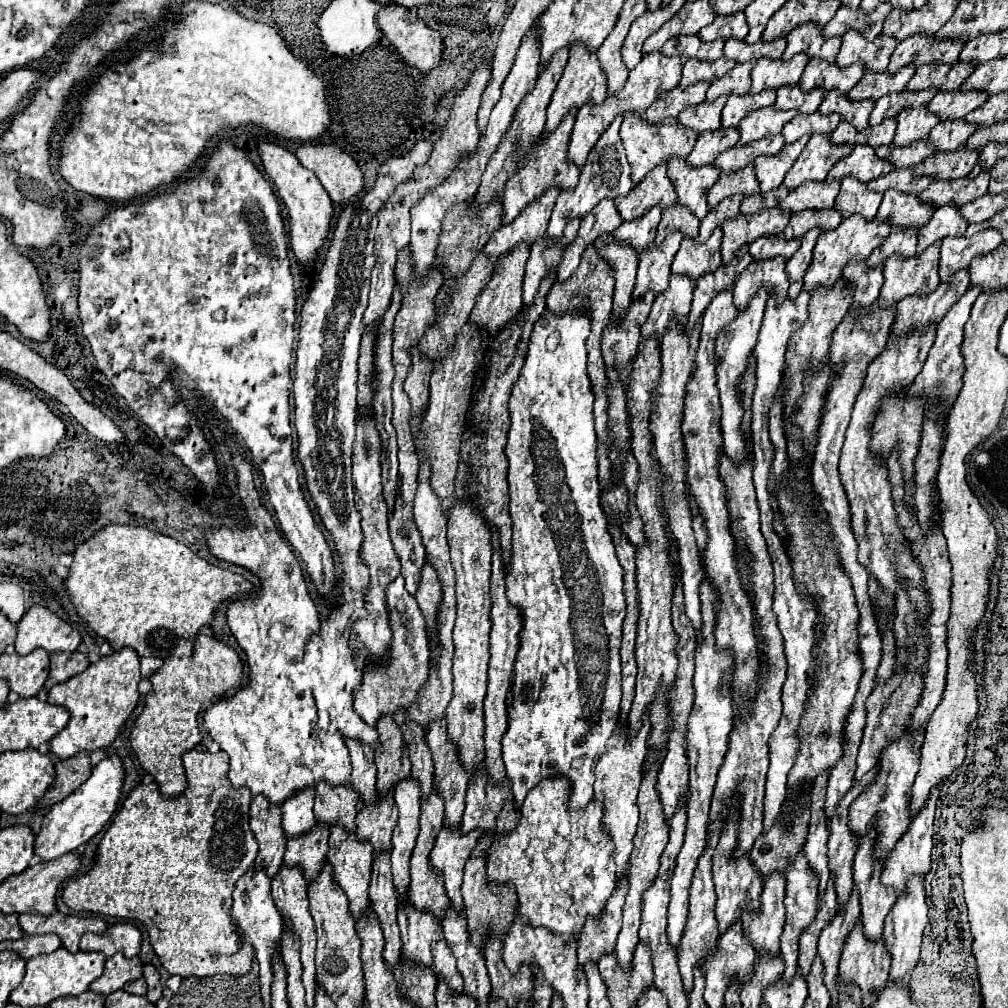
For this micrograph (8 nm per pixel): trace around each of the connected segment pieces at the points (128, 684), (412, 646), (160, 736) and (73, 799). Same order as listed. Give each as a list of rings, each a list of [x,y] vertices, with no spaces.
[[[125,647],[91,663],[83,673],[73,675],[71,681],[51,687],[47,701],[51,705],[67,707],[71,711],[71,721],[59,735],[51,739],[49,751],[61,759],[67,759],[79,751],[97,751],[101,747],[109,747],[117,737],[119,727],[127,721],[139,701],[139,681],[139,655]]]
[[[401,575],[389,585],[387,601],[393,625],[393,665],[389,665],[389,673],[373,673],[373,669],[365,669],[363,685],[355,691],[355,711],[371,727],[377,727],[377,721],[383,715],[395,715],[399,709],[407,711],[409,707],[413,707],[419,699],[419,689],[429,679],[429,647],[425,619],[421,617],[421,609],[415,597],[407,593]]]
[[[199,635],[189,663],[169,657],[163,667],[151,677],[151,693],[145,699],[145,709],[131,729],[131,747],[137,753],[143,769],[155,777],[163,797],[175,799],[187,789],[183,755],[201,743],[199,713],[207,703],[215,703],[227,691],[241,685],[243,667],[239,655],[211,635]]]
[[[113,753],[103,761],[99,761],[93,767],[91,777],[81,787],[77,787],[69,797],[55,803],[53,809],[43,817],[41,831],[37,833],[35,855],[39,855],[43,861],[49,861],[69,851],[75,851],[79,845],[87,843],[93,835],[97,835],[103,829],[103,825],[111,819],[111,815],[117,811],[123,791],[123,781],[125,781],[125,769],[119,753]]]

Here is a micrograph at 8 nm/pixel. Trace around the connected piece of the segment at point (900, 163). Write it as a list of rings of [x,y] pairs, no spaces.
[[[923,141],[921,145],[911,145],[905,149],[897,149],[895,145],[877,147],[875,153],[879,159],[887,157],[895,165],[895,169],[913,169],[915,165],[919,165],[921,161],[931,157],[933,149],[929,149],[929,145],[925,145],[925,141]]]

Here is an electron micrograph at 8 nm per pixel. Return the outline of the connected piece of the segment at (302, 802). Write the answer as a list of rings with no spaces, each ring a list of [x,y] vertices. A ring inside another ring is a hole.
[[[305,789],[305,793],[297,793],[297,797],[289,797],[289,801],[281,805],[285,839],[307,835],[315,827],[313,797],[313,789]]]

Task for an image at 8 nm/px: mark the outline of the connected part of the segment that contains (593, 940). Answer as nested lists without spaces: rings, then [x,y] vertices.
[[[627,885],[625,889],[615,889],[599,921],[593,921],[593,919],[585,921],[583,933],[579,937],[579,949],[577,949],[581,969],[587,963],[597,965],[601,957],[615,953],[617,935],[621,931],[621,911],[625,905],[625,895],[627,895]]]

